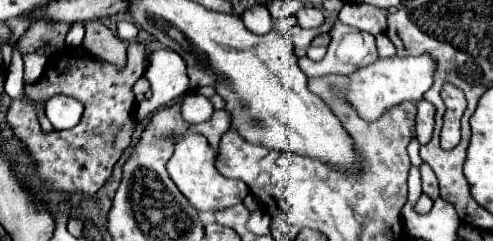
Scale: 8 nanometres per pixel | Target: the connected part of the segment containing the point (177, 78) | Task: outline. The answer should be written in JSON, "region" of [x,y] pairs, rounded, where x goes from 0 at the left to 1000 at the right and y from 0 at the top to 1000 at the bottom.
{"region":[[[323,199],[302,224],[294,324],[306,340],[306,415],[278,432],[278,498],[306,481],[323,440],[347,432],[355,407],[383,382],[379,266],[343,199]]]}

